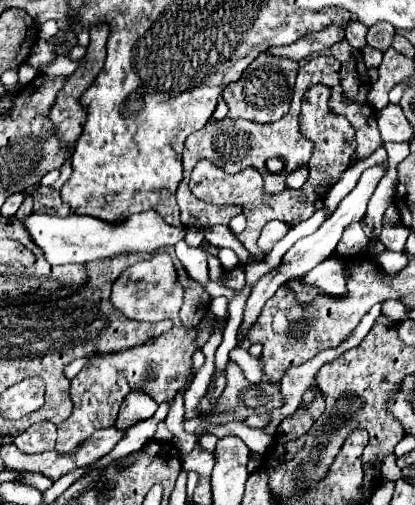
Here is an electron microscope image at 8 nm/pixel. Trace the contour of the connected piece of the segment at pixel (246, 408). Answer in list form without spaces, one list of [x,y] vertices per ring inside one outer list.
[[[229,361],[227,365],[227,387],[217,401],[217,409],[223,413],[233,413],[239,419],[247,419],[259,413],[271,413],[273,409],[283,407],[283,395],[279,383],[261,379],[253,385],[243,377],[243,371],[237,363]]]

